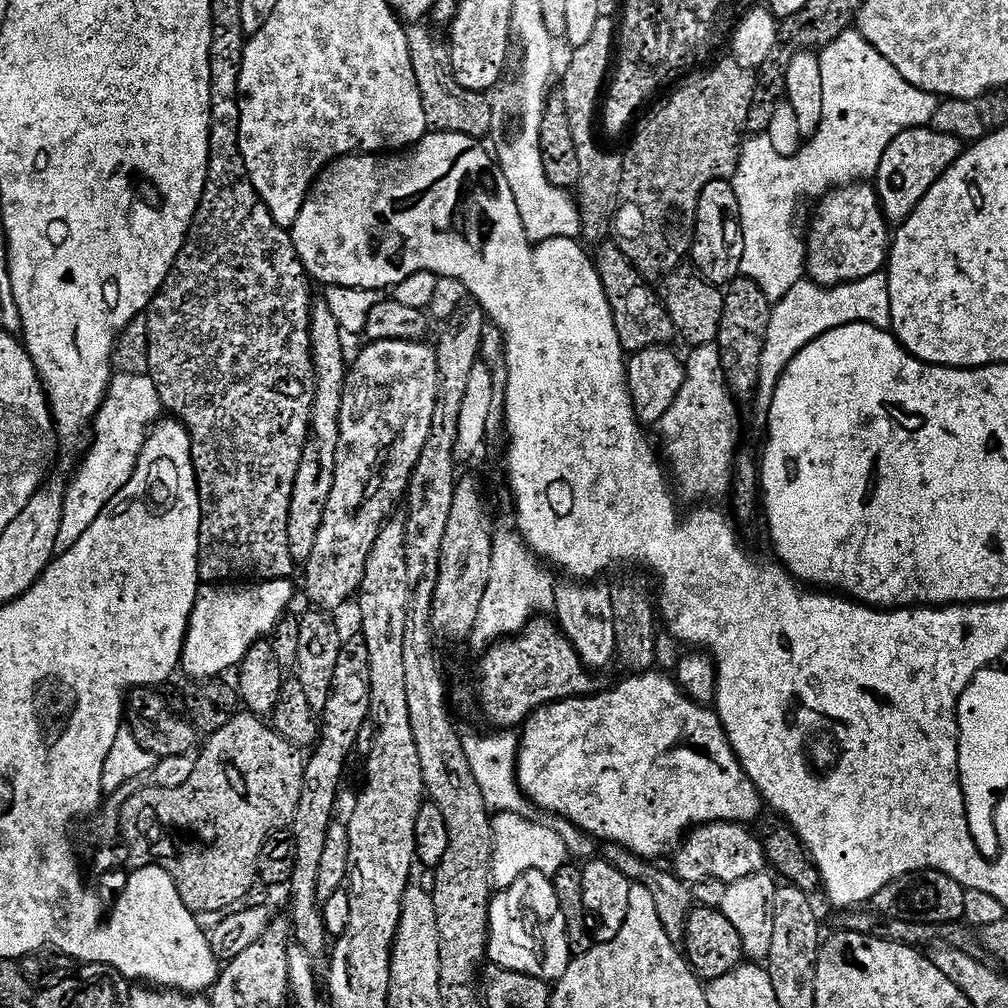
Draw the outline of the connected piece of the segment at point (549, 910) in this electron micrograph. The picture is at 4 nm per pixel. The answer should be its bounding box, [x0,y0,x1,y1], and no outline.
[487,872,572,982]

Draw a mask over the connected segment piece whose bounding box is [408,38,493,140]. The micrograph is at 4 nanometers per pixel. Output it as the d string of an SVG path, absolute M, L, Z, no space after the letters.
M409 39L410 62L414 66L414 78L418 78L418 94L422 94L422 110L426 110L426 122L428 129L436 133L466 134L479 140L487 139L491 135L492 103L487 95L481 92L468 91L459 86L453 76L452 57L449 49L434 40Z

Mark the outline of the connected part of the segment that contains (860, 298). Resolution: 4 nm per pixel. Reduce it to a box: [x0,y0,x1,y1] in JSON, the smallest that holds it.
[778,271,892,366]

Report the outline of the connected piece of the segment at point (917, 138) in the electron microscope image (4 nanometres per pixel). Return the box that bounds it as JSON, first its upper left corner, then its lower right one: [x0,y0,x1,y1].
[874,126,962,222]

